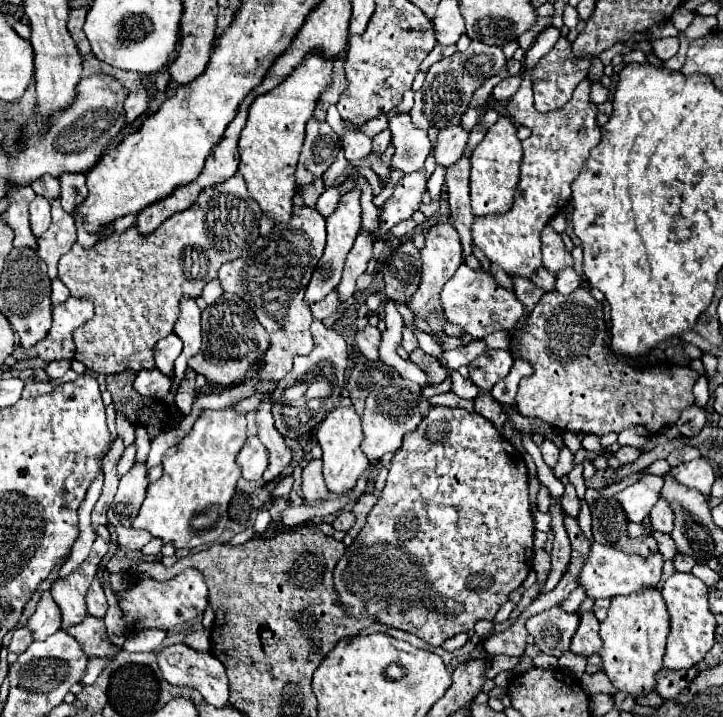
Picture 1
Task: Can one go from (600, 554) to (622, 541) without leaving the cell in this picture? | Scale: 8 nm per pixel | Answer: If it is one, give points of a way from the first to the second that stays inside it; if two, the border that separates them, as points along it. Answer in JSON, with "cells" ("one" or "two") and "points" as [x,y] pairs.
{"cells":"two","points":[[594,542],[614,547],[629,555],[649,556],[658,550]]}

